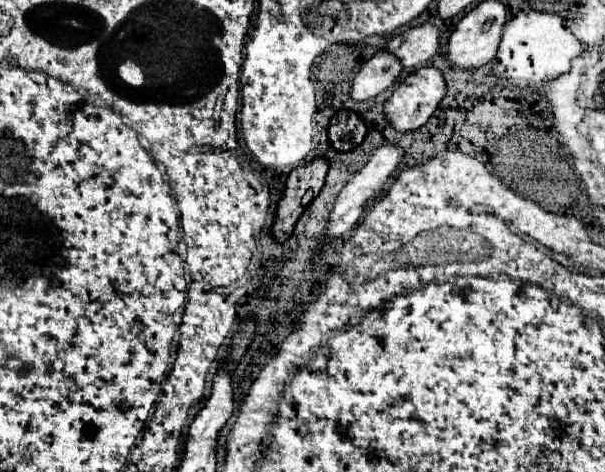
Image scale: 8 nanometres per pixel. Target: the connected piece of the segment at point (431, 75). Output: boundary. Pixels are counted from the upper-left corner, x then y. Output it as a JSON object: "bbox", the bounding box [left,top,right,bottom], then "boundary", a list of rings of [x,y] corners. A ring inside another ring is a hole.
{"bbox":[385,67,447,131],"boundary":[[[421,67],[405,77],[405,81],[393,91],[389,101],[385,103],[385,117],[397,131],[411,131],[427,123],[427,119],[437,111],[439,103],[447,95],[447,85],[445,77],[439,69],[435,67]]]}

